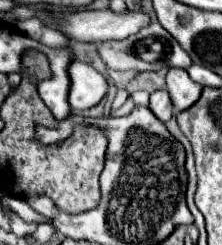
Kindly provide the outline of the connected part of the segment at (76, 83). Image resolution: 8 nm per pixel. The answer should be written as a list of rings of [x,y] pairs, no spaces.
[[[74,60],[68,66],[68,78],[70,78],[68,104],[72,106],[72,110],[86,110],[96,106],[108,92],[106,78],[90,64],[84,64],[80,60]]]

